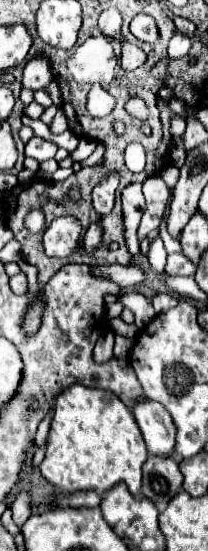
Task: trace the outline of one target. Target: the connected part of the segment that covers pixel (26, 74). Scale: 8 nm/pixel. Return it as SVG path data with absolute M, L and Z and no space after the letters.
M35 56L25 64L25 68L23 68L23 86L25 88L31 88L31 90L45 88L51 80L53 80L53 74L51 74L51 66L49 66L47 58Z

